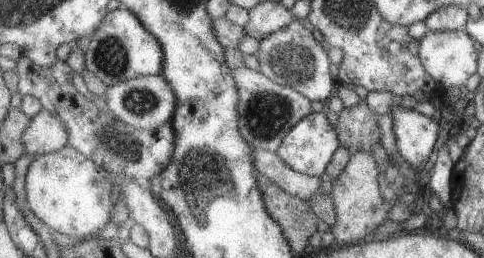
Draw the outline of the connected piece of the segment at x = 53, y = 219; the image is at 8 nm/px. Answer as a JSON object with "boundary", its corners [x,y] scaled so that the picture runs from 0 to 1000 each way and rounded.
{"boundary":[[[145,562],[132,566],[120,585],[79,605],[62,632],[54,671],[56,787],[105,895],[186,922],[229,857],[236,690],[238,678],[178,597]]]}

